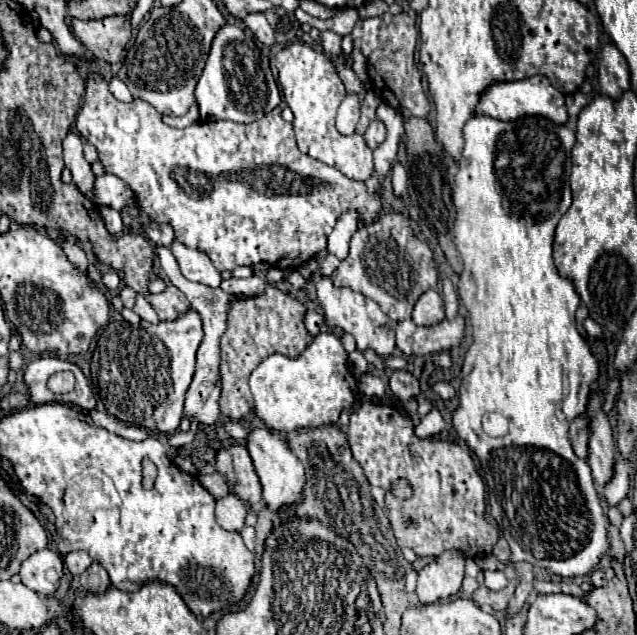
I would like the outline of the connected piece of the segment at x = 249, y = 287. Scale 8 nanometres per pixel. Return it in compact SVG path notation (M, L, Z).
M250 276L246 280L240 280L240 278L230 278L230 280L224 280L222 282L222 288L226 290L232 290L232 294L246 294L246 296L258 296L264 292L266 288L266 280L258 278L258 276Z

